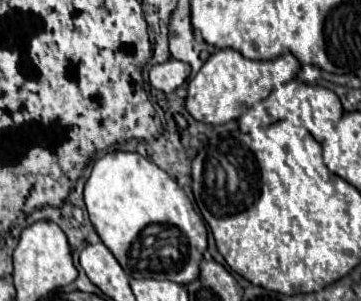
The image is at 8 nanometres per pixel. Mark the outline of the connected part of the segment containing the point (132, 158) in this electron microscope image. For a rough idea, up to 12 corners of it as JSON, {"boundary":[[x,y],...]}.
{"boundary":[[133,152],[99,158],[85,206],[131,278],[189,284],[207,228]]}

